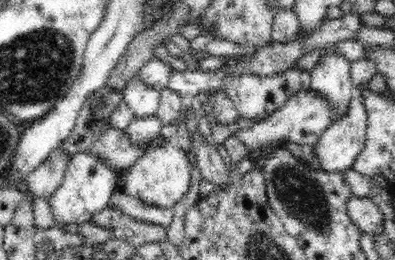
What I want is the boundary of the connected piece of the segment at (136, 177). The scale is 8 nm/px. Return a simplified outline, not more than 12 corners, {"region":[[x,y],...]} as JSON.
{"region":[[152,146],[124,173],[123,191],[164,209],[188,193],[190,153]]}

